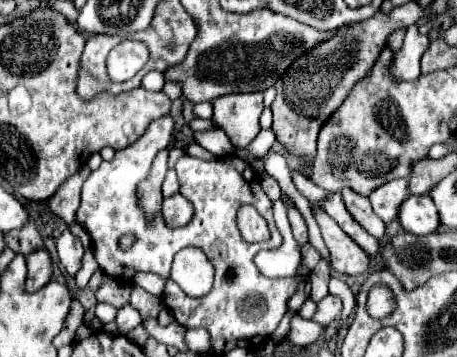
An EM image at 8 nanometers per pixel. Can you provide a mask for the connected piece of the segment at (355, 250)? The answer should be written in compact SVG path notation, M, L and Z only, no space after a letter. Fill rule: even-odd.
M315 210L313 216L315 216L315 220L321 228L323 240L331 252L333 270L347 275L367 272L377 256L367 254L359 244L351 242L351 238L347 238L347 234L343 234L343 230L337 226L337 222L333 218L329 218L323 210Z

